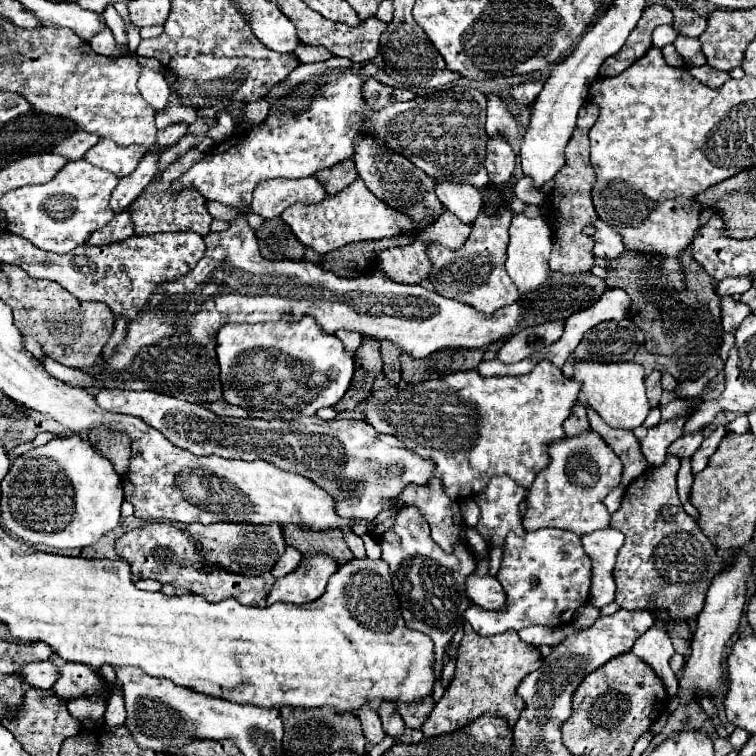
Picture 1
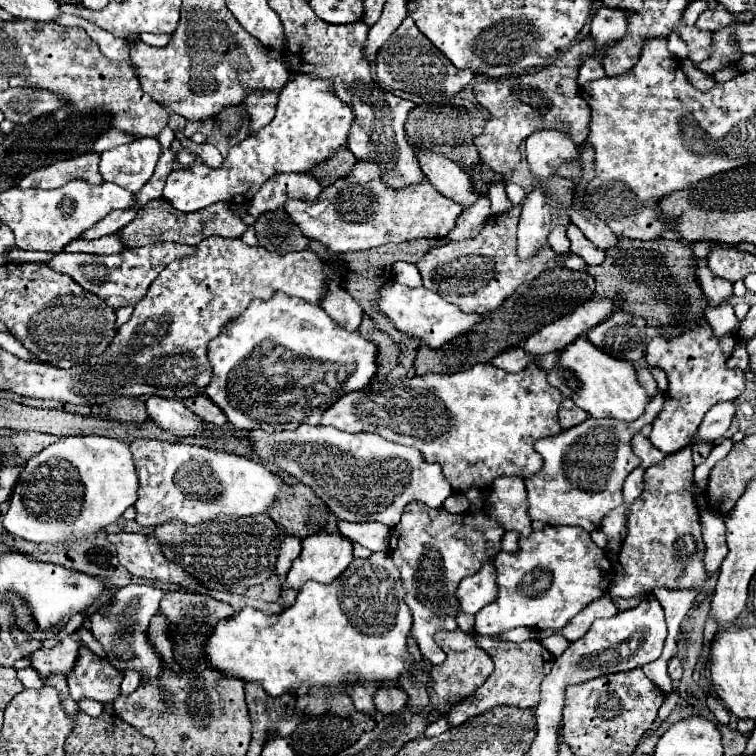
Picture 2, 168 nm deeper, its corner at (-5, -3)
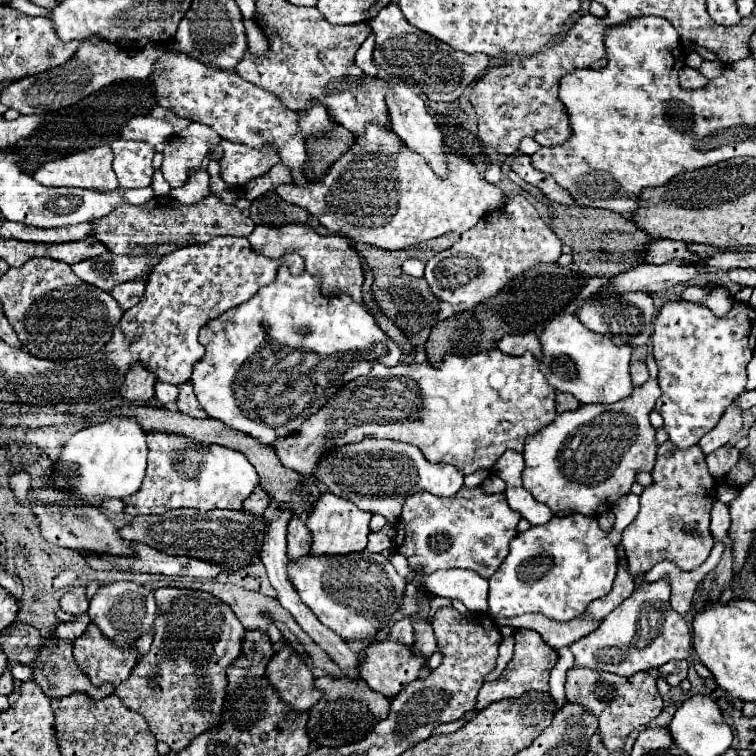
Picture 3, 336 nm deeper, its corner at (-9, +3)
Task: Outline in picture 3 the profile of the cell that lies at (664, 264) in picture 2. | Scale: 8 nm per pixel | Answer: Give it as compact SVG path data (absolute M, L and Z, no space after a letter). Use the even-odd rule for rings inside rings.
M550 202L550 214L552 214L550 228L564 244L572 248L576 266L584 270L588 276L610 278L610 276L616 276L618 272L632 270L644 264L646 242L652 242L652 238L648 232L636 226L630 218L624 218L610 210L596 210L596 208L584 208L584 206L562 206L554 202ZM602 250L608 254L608 258L600 260L598 256Z

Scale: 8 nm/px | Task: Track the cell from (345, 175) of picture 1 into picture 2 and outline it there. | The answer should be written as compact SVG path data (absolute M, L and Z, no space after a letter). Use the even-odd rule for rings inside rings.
M344 146L340 150L336 150L328 160L316 164L316 168L310 170L310 174L318 180L320 186L330 186L334 184L338 178L344 178L346 172L352 170L352 164L356 162L354 154Z

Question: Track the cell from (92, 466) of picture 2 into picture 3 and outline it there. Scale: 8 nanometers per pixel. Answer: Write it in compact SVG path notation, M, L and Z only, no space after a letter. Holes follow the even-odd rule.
M114 418L114 422L92 424L72 434L62 448L52 470L52 486L64 496L78 496L88 504L98 504L108 498L128 498L142 486L146 452L146 432L134 418Z

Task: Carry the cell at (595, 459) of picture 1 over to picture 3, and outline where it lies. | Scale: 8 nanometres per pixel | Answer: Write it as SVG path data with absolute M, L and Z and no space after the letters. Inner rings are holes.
M650 378L634 390L632 398L614 404L582 404L574 412L558 414L552 424L526 440L524 488L554 514L600 516L608 512L618 498L630 494L636 472L654 468L658 446L648 414L660 394L658 380Z

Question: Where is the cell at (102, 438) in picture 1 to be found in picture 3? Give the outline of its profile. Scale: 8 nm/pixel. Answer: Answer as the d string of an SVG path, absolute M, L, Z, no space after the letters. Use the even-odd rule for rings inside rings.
M134 364L132 370L128 370L126 374L120 394L124 400L148 404L154 398L154 384L156 384L156 378L152 376L152 372L144 370L144 366L140 364Z

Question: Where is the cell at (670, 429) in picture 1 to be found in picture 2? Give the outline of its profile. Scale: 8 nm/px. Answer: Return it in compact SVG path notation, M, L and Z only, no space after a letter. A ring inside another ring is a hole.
M700 324L696 330L684 332L676 338L664 338L664 336L654 336L650 340L650 344L646 346L646 362L648 366L658 366L660 370L666 372L668 376L668 390L664 392L666 400L664 400L664 408L662 412L656 416L656 420L652 422L652 434L650 434L650 442L664 454L674 454L686 446L692 444L692 440L696 438L696 430L704 418L704 414L716 404L716 402L724 402L724 400L736 400L742 396L744 388L746 388L746 378L744 372L740 368L730 368L728 360L732 358L734 346L736 342L740 342L740 338L736 334L726 334L722 338L714 336L712 328L708 324Z

